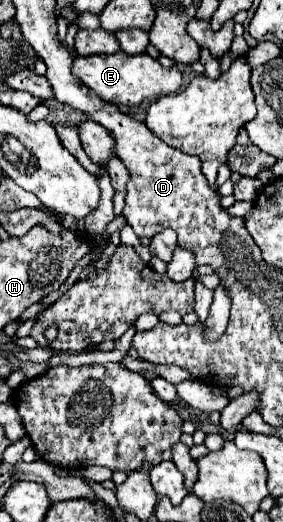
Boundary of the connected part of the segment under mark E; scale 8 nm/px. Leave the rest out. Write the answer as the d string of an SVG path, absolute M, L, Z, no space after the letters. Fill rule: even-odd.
M123 50L109 56L87 56L73 60L73 74L83 80L87 88L91 88L99 98L115 104L115 106L135 106L145 98L175 94L181 88L181 70L177 66L163 68L155 58L147 52L129 56Z

